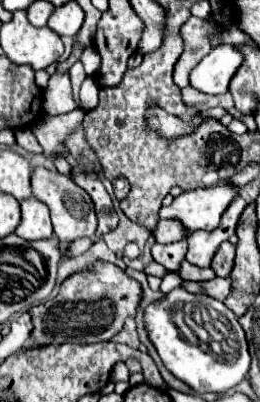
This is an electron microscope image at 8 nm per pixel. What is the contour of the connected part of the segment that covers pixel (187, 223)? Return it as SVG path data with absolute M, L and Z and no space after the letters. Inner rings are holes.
M217 184L213 188L197 188L191 192L183 192L173 200L169 208L161 208L160 219L179 220L185 234L197 230L215 230L219 226L219 218L231 200L239 194L235 186Z

